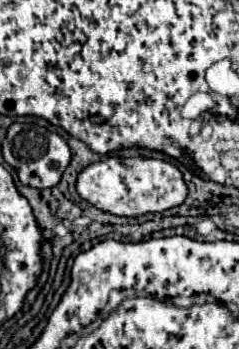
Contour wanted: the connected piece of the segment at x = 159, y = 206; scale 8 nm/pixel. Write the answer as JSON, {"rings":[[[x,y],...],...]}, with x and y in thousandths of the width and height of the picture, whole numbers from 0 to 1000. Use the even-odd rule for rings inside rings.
{"rings":[[[448,453],[431,464],[372,470],[331,499],[322,550],[347,573],[381,579],[397,596],[431,607],[523,619],[523,625],[573,625],[573,619],[657,613],[757,590],[782,567],[782,527],[749,481],[699,458]]]}

